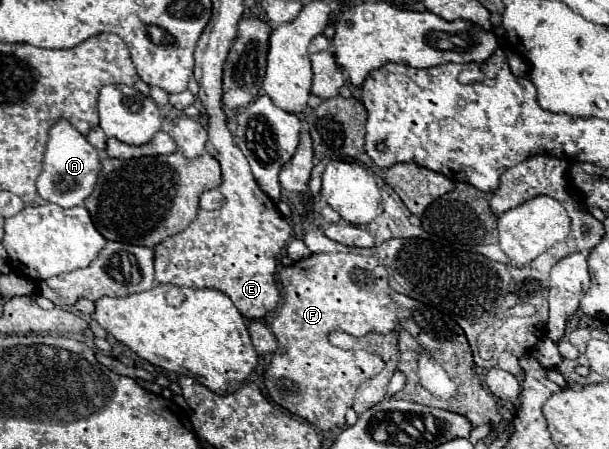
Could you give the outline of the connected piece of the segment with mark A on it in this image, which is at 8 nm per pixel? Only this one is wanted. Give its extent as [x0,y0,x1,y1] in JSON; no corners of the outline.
[36,118,100,208]

